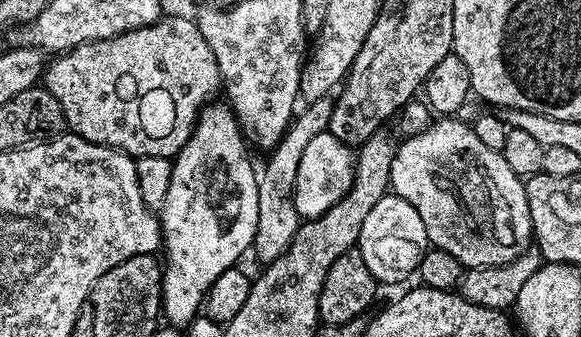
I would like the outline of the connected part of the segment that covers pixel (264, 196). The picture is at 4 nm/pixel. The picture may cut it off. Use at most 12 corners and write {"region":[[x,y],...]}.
{"region":[[335,101],[309,103],[258,177],[253,251],[269,264],[302,219],[296,173],[308,143],[329,129]]}

